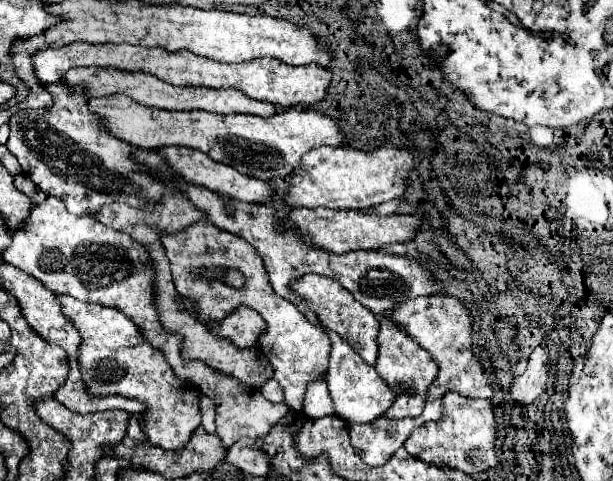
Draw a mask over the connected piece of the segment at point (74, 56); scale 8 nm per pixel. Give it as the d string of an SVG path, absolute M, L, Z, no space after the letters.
M71 42L61 48L43 48L31 56L31 64L35 76L43 82L59 82L69 68L75 66L101 66L101 68L117 68L127 72L145 72L155 74L157 78L171 82L175 86L205 86L205 88L237 88L245 92L253 100L263 100L271 104L291 106L291 104L315 104L325 98L325 90L329 88L331 74L317 66L291 66L277 58L257 58L239 64L215 62L211 58L197 56L187 50L167 52L165 48L143 48L133 44L89 44L89 42Z

